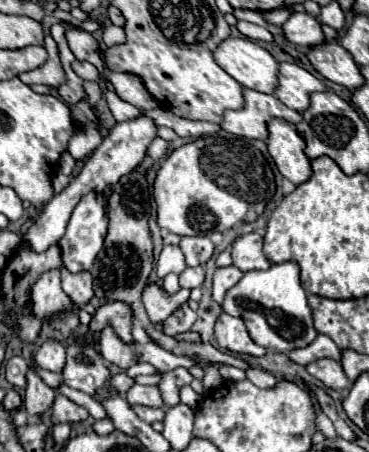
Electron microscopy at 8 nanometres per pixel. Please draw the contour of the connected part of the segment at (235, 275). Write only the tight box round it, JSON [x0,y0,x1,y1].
[212,266,244,304]

